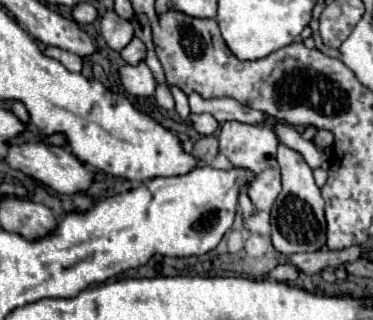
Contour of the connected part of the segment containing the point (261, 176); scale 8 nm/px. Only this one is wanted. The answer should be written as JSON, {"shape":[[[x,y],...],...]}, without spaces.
{"shape":[[[225,121],[219,131],[219,151],[235,165],[245,167],[257,175],[257,179],[247,187],[247,195],[257,207],[257,211],[269,211],[281,193],[281,175],[277,165],[277,145],[279,137],[269,125],[247,125],[239,121]]]}

